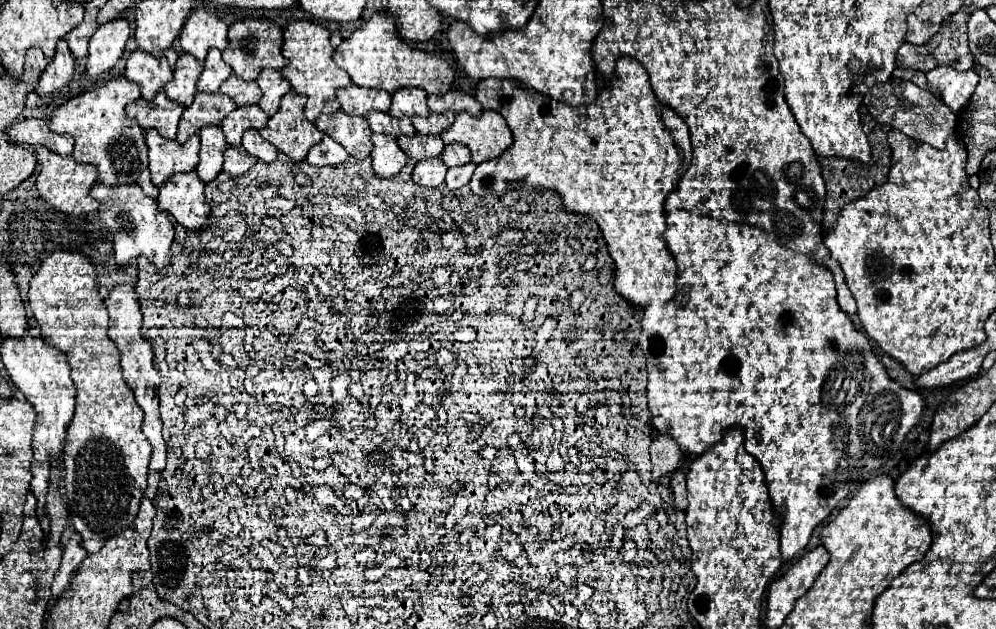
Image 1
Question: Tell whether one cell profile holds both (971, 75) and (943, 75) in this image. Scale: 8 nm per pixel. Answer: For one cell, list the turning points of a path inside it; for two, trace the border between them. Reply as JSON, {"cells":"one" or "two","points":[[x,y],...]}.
{"cells":"one","points":[[957,80]]}

